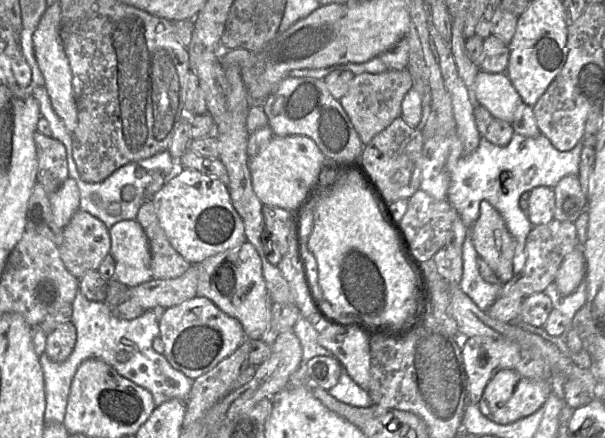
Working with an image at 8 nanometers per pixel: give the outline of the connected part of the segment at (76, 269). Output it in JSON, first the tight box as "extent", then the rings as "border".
{"extent":[58,209,111,279],"border":[[[79,209],[63,228],[63,241],[58,247],[66,269],[78,279],[90,270],[97,270],[110,253],[111,239],[105,224]]]}

